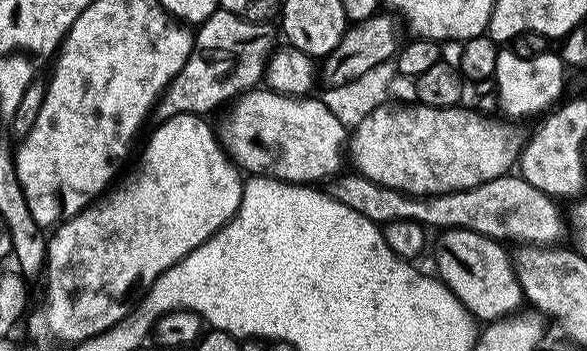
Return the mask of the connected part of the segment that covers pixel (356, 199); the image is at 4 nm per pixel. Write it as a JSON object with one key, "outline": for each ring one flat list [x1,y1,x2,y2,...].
{"outline":[[358,173,345,175,338,180,340,183,336,185,335,191,333,190,334,198,349,205,349,209,361,213,361,217,380,225,405,222,408,225,422,225,424,228,463,229,490,239,500,241,512,239,515,245,532,247,549,247,558,244,558,239,563,235,563,215,559,212,560,204,550,195,541,193,541,189,529,185,529,181,525,181,518,173,508,173,464,191,450,191,444,195,422,197,389,189]]}

